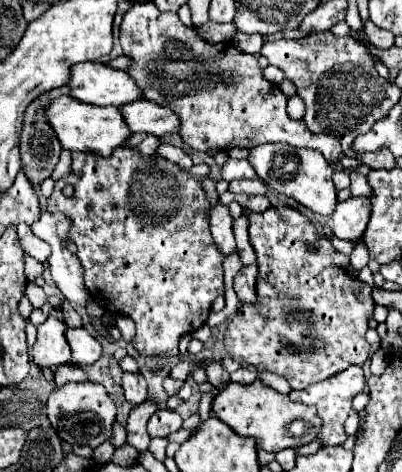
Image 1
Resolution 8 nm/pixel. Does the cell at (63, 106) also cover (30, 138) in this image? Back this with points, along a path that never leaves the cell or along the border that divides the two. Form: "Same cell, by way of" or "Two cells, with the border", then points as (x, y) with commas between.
Two cells, with the border (62, 149), (59, 138), (56, 137), (55, 130), (52, 129), (52, 123), (48, 121), (46, 111), (53, 100), (56, 100), (59, 96), (70, 95)

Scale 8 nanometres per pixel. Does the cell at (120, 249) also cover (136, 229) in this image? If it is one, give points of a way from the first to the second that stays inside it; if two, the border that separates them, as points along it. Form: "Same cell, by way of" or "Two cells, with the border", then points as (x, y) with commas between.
Same cell, by way of (135, 244)

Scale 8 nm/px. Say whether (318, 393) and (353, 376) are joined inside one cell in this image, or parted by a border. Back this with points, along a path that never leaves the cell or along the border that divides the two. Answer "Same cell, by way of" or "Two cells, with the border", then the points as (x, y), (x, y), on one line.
Same cell, by way of (339, 388)

